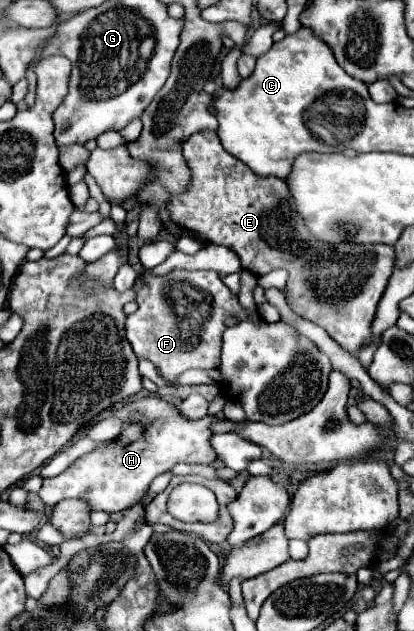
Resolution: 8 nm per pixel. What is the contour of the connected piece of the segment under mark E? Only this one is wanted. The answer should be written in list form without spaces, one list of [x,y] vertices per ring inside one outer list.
[[[198,131],[184,143],[184,159],[188,159],[188,167],[192,171],[192,183],[186,187],[184,193],[174,195],[168,199],[168,215],[170,219],[198,237],[202,243],[224,245],[236,251],[242,257],[242,265],[256,267],[254,271],[270,273],[276,267],[288,271],[288,299],[292,301],[290,307],[304,319],[324,327],[332,339],[336,339],[346,351],[356,353],[370,337],[370,323],[374,319],[376,305],[386,289],[388,277],[392,273],[396,253],[392,245],[350,245],[340,243],[338,247],[324,245],[308,233],[304,221],[296,215],[290,203],[290,193],[286,181],[278,177],[260,177],[250,167],[246,167],[240,159],[226,153],[220,145],[216,131]]]

